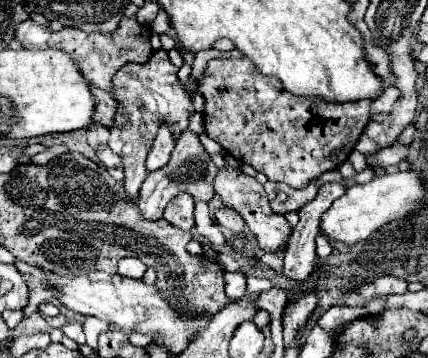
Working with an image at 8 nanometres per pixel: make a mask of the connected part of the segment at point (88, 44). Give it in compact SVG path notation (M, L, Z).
M124 17L114 33L86 33L76 27L64 27L60 31L50 31L48 27L36 25L34 21L24 21L20 29L16 29L16 39L28 47L28 49L46 49L56 47L66 53L70 53L76 63L80 65L84 77L92 85L96 85L102 91L108 91L114 95L112 77L124 63L146 63L152 57L152 45L150 45L150 27L136 21L136 17Z

